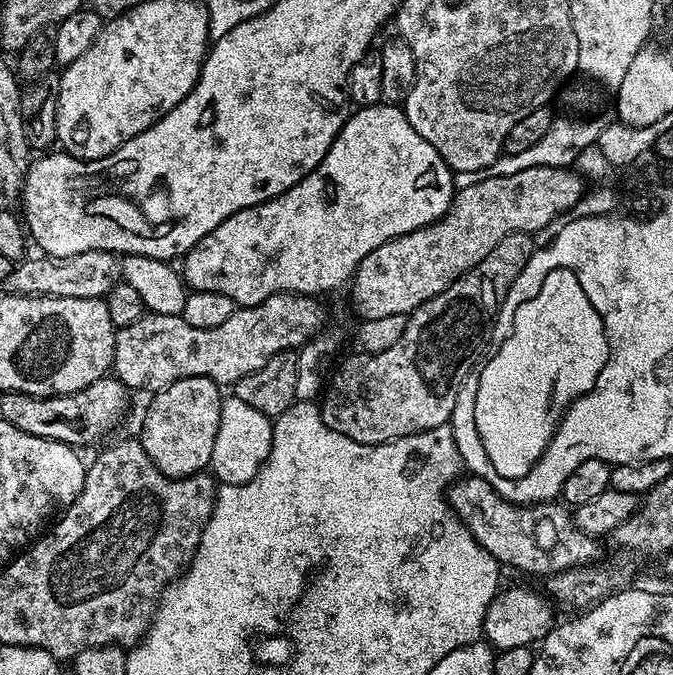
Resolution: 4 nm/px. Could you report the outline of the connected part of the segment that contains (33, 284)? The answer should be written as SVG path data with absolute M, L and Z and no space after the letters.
M87 251L61 261L55 261L51 257L37 257L29 257L17 263L10 277L2 281L2 286L9 295L103 299L121 281L122 263L113 252Z

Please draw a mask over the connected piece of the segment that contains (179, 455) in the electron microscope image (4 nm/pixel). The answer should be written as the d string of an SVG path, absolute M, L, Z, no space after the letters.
M205 376L182 378L151 397L140 424L140 445L150 454L154 466L172 480L194 476L213 463L212 451L220 425L221 385Z

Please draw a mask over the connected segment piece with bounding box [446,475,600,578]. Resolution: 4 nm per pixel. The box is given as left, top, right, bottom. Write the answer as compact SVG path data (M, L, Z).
M475 475L454 480L446 490L446 499L452 511L470 530L472 537L505 567L510 566L528 574L547 578L566 569L587 567L589 562L595 561L592 559L600 552L599 546L596 545L599 543L593 537L574 527L573 517L563 503L549 502L536 507L517 505L505 500L488 481Z

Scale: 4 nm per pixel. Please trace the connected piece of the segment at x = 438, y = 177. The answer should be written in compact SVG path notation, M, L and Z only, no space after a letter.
M387 102L371 104L365 108L357 107L349 115L348 121L342 126L340 133L334 138L326 158L322 158L320 165L310 174L306 174L306 178L302 178L302 182L290 186L290 190L270 198L257 208L247 208L238 214L230 214L230 218L226 218L226 222L214 226L214 230L210 230L210 234L206 234L206 238L199 240L184 255L186 270L183 274L183 282L194 292L226 294L226 298L233 300L237 306L261 304L266 298L277 296L280 292L294 292L301 296L320 298L323 297L323 292L332 292L335 288L342 287L343 284L345 287L356 272L356 267L366 258L366 254L370 254L370 250L378 250L378 246L382 246L402 234L410 234L414 230L424 228L443 218L448 213L448 207L452 205L453 195L452 169L438 154L438 150L434 150L434 146L430 146L430 142L426 142L426 138L422 138L422 134L418 134L418 130L414 130L414 126L410 126L403 107Z

